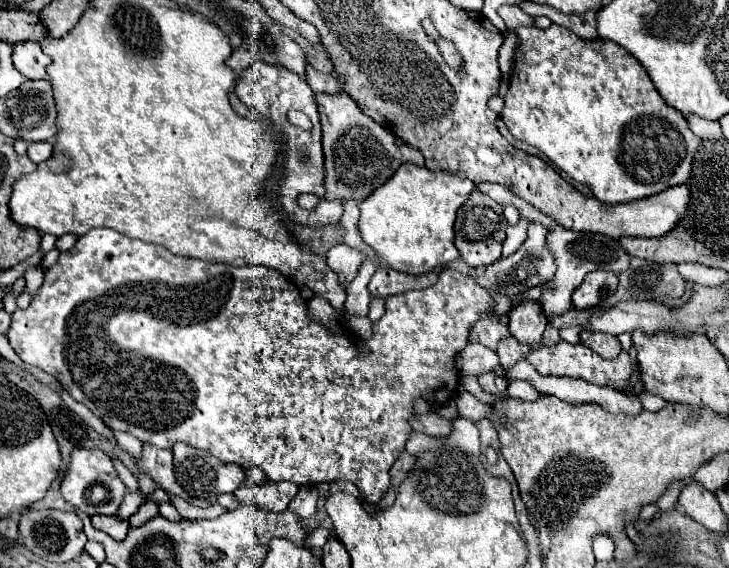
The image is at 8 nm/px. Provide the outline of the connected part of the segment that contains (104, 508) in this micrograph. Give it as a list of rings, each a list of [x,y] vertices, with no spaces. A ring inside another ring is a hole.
[[[73,449],[71,451],[69,469],[61,481],[61,495],[67,503],[71,503],[75,509],[89,515],[95,515],[95,513],[115,515],[125,493],[127,493],[127,487],[119,479],[107,453],[103,453],[101,449]]]

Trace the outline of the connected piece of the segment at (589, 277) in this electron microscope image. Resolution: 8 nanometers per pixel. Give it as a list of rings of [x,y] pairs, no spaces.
[[[591,271],[585,275],[583,283],[573,291],[573,307],[593,309],[617,287],[617,275],[611,271]]]

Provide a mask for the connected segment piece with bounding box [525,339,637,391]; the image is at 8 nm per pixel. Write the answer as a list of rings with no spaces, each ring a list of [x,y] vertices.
[[[559,341],[551,347],[547,345],[539,345],[537,349],[531,349],[525,357],[525,361],[529,361],[541,375],[557,375],[557,377],[579,377],[587,383],[593,383],[593,385],[603,385],[603,387],[611,387],[611,389],[617,389],[617,391],[625,391],[627,389],[627,383],[629,383],[629,377],[635,373],[637,365],[631,361],[629,353],[627,351],[621,351],[615,359],[603,359],[599,353],[591,351],[589,347],[585,347],[583,343],[577,343],[577,345],[571,345],[567,341]]]

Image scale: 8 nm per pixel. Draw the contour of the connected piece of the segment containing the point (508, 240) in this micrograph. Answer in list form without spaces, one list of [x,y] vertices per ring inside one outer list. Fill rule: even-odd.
[[[521,219],[515,227],[507,227],[501,259],[513,254],[521,247],[523,239],[527,239],[527,225],[529,225],[529,221],[527,219]]]

